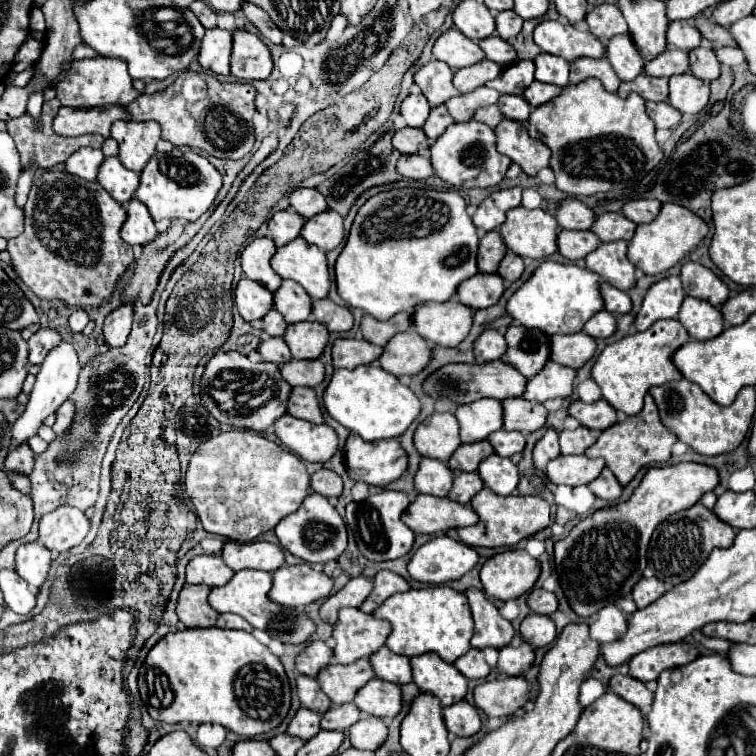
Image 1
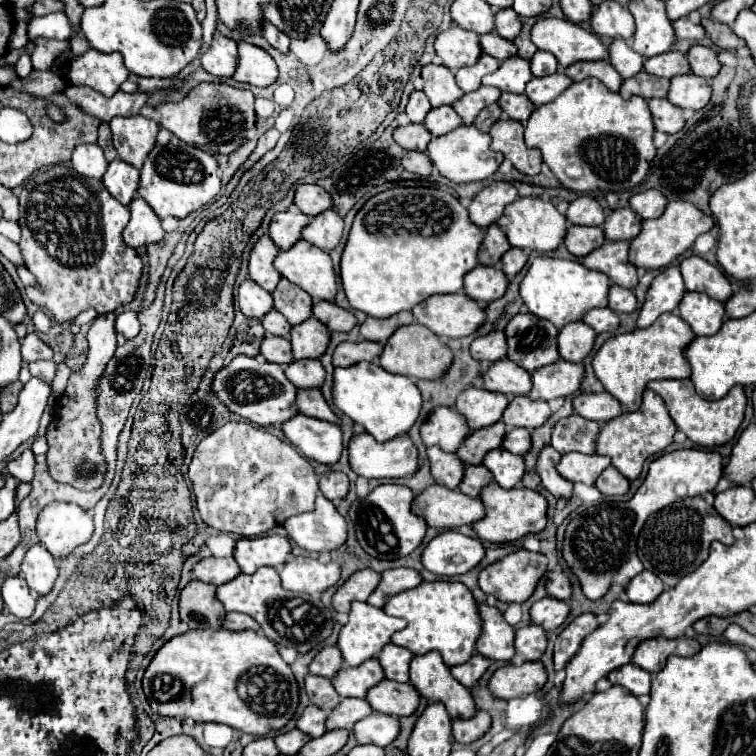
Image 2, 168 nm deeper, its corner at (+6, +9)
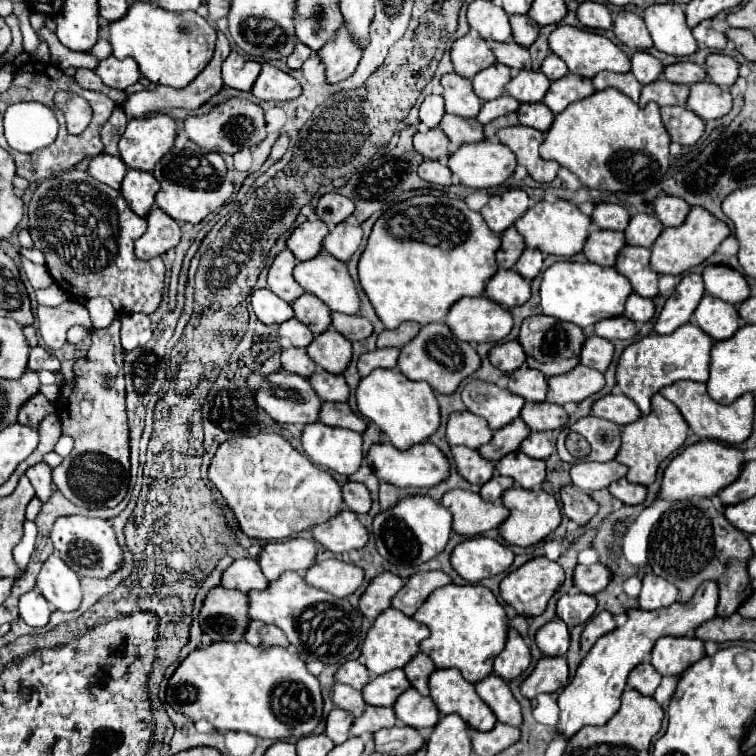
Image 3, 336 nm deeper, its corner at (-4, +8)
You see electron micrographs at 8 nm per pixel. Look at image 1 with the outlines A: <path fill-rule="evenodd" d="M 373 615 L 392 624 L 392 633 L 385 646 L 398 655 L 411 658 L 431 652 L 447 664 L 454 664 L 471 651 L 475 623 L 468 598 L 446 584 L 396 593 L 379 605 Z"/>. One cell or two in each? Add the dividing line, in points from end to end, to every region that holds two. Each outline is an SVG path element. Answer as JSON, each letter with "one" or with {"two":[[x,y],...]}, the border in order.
{"A":"one"}

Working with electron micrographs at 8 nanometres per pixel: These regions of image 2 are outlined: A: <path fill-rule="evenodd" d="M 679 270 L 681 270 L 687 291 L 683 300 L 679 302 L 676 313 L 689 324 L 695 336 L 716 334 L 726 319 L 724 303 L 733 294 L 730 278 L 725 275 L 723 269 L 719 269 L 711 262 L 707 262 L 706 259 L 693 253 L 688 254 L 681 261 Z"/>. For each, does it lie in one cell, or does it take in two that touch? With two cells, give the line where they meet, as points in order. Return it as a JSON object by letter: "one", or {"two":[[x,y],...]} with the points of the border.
{"A":{"two":[[687,291],[702,291],[723,303]]}}

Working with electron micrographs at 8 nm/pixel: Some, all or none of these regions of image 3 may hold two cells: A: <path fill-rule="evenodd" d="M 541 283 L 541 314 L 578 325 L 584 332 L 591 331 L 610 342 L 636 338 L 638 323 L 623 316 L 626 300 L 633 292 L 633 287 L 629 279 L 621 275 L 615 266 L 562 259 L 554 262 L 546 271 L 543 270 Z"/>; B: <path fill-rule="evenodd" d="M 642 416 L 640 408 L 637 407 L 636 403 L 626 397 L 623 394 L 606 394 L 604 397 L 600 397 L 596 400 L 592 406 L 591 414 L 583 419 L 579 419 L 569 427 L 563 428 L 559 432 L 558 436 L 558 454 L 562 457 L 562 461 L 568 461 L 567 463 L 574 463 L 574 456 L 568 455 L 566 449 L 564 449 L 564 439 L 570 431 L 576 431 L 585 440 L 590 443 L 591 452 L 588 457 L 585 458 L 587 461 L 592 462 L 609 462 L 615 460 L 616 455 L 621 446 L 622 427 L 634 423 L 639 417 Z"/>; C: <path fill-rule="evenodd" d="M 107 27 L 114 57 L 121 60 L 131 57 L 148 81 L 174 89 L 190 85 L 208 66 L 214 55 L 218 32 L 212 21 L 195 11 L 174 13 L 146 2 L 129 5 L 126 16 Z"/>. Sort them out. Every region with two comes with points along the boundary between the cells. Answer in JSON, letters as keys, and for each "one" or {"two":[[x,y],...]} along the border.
{"A":{"two":[[622,316],[602,318],[591,328],[591,331]]},"B":{"two":[[591,414],[599,418],[611,420],[621,427]]},"C":"one"}

